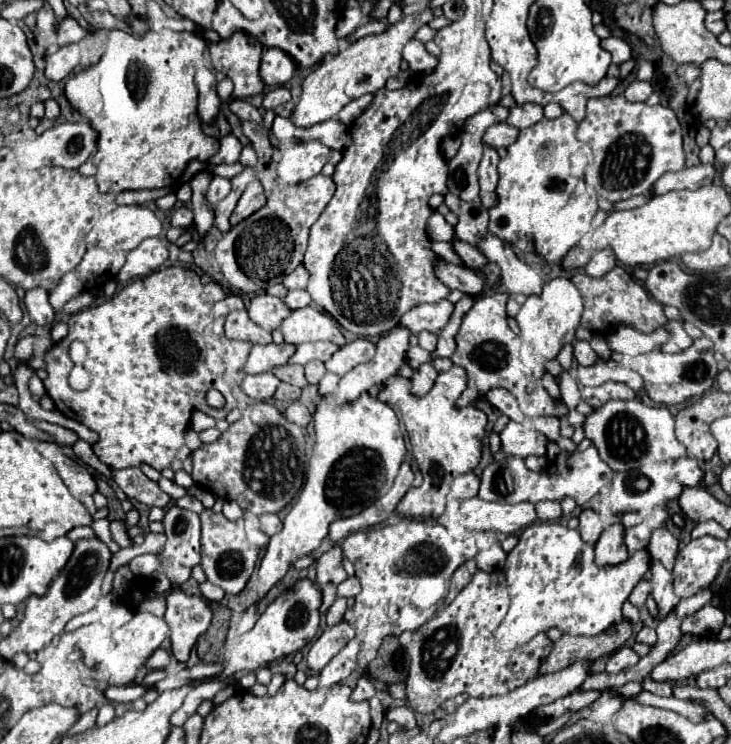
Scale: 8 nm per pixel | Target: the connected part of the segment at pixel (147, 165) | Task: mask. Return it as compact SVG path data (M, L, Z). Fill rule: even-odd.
M123 31L109 33L109 45L101 61L73 75L65 85L69 103L85 115L99 133L99 151L93 155L97 167L95 181L99 191L121 193L129 189L159 189L171 187L189 161L207 161L219 149L219 141L205 137L201 131L201 119L197 115L197 87L195 87L195 61L203 57L207 43L190 32L149 31L145 37L135 39Z

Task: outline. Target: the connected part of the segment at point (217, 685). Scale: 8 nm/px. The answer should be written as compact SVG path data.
M229 677L229 679L225 679L225 681L209 681L209 683L201 683L201 685L197 685L197 687L193 687L185 697L183 705L171 715L171 725L175 725L175 727L183 727L185 719L187 719L191 713L196 713L201 701L205 701L205 699L213 699L215 693L217 693L219 689L227 687L229 683L233 683L237 691L241 689L241 687L235 683L233 677Z

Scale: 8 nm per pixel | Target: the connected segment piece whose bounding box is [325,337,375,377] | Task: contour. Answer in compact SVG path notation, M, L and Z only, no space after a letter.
M359 337L351 343L343 345L339 349L339 353L335 353L329 361L325 361L325 367L327 367L327 371L337 373L341 377L347 371L351 371L355 365L367 363L373 355L375 355L375 343L371 339Z

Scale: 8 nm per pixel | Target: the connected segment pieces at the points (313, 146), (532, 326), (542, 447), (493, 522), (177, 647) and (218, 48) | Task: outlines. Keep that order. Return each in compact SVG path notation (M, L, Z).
M305 141L297 143L283 151L283 159L279 161L279 179L285 183L299 183L321 173L323 165L329 161L331 149L321 141Z
M555 277L543 285L541 295L527 297L515 321L521 329L521 339L527 343L533 343L539 361L545 361L545 359L553 359L565 343L575 341L575 329L579 327L581 313L583 313L581 291L575 287L573 281L565 277Z
M509 421L507 427L501 431L501 451L505 455L515 455L515 457L545 457L547 455L547 445L553 443L547 435L535 431L527 423L515 423Z
M471 497L461 503L459 519L465 527L473 531L499 531L499 533L515 533L537 519L535 505L519 503L489 503L479 497Z
M177 583L171 585L171 593L165 597L165 601L165 621L171 633L171 653L179 663L185 663L197 639L211 625L211 609L201 597L189 597L187 593L183 593Z
M235 33L227 41L209 43L209 53L215 71L229 77L235 85L233 97L253 97L263 93L265 85L259 77L259 61L263 45L245 33Z

